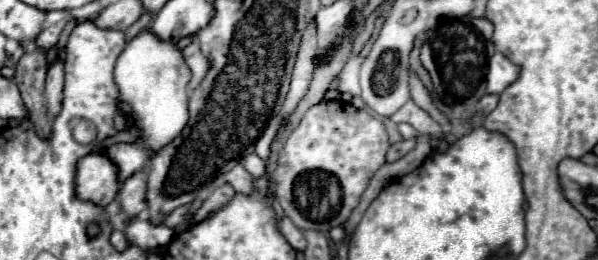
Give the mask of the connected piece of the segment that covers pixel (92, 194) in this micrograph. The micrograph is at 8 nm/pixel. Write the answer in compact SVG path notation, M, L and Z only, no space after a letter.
M104 154L82 156L74 176L76 196L106 208L118 194L118 168Z

